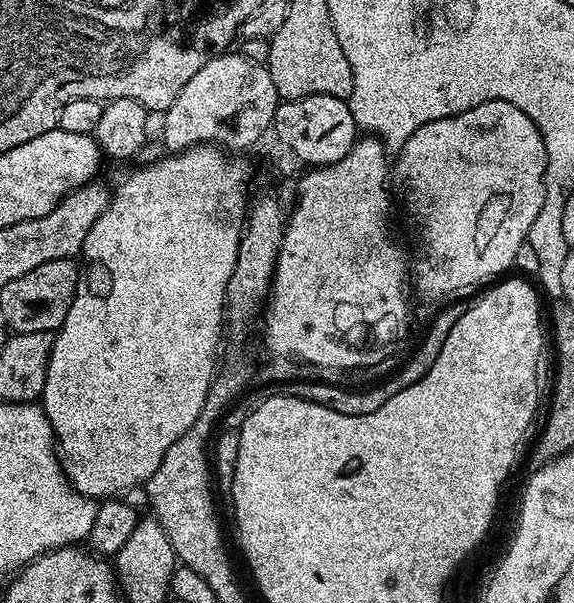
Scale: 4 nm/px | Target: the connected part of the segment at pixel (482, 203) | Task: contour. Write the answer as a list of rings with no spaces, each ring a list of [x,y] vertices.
[[[490,100],[486,104],[478,104],[466,112],[458,112],[449,118],[422,124],[422,128],[418,128],[418,132],[414,132],[404,141],[403,148],[394,158],[394,182],[395,185],[397,182],[404,189],[404,202],[408,205],[408,210],[412,213],[417,228],[420,229],[420,242],[424,245],[424,251],[421,252],[420,259],[414,262],[414,282],[416,278],[416,290],[426,301],[441,301],[440,303],[443,303],[445,300],[456,300],[452,298],[464,298],[471,290],[479,291],[481,288],[487,287],[493,280],[507,275],[515,267],[518,248],[521,248],[522,244],[528,240],[530,224],[534,224],[538,212],[542,212],[547,159],[546,144],[534,124],[534,120],[530,120],[530,116],[526,116],[526,112],[522,112],[522,108],[514,108],[514,104],[506,104],[502,100]]]

